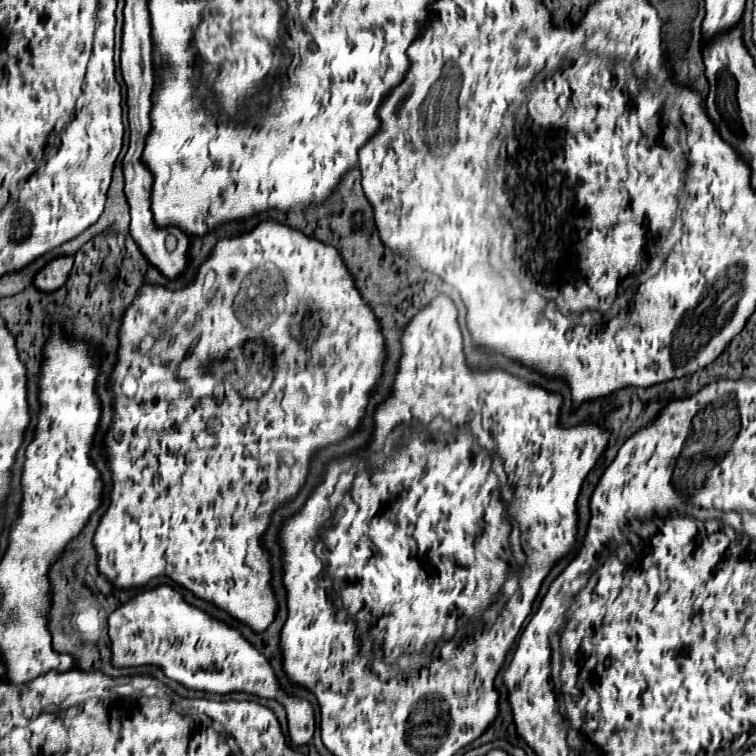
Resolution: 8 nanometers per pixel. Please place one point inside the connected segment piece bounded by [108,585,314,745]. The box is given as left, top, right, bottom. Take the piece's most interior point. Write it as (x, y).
(157, 627)

